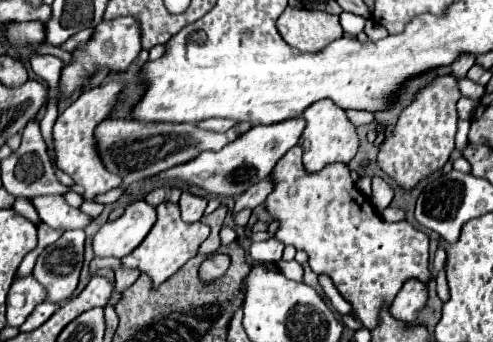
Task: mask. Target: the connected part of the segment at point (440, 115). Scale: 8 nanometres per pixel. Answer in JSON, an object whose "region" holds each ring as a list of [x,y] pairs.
{"region":[[[438,76],[416,92],[412,102],[400,112],[392,134],[378,152],[378,166],[402,188],[412,190],[418,182],[440,170],[454,152],[454,136],[458,130],[456,102],[460,90],[454,76]]]}

